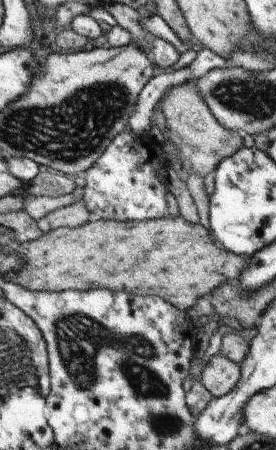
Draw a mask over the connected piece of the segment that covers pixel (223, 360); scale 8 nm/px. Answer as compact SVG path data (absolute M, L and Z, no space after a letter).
M218 353L206 363L201 375L201 381L203 387L214 398L220 398L227 395L239 383L240 377L240 364L233 363L228 357L223 357Z

